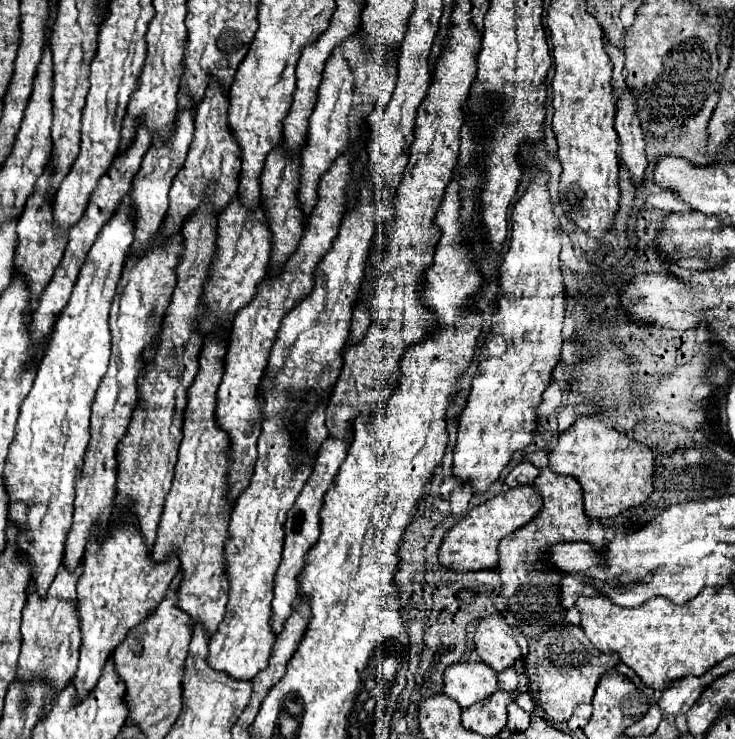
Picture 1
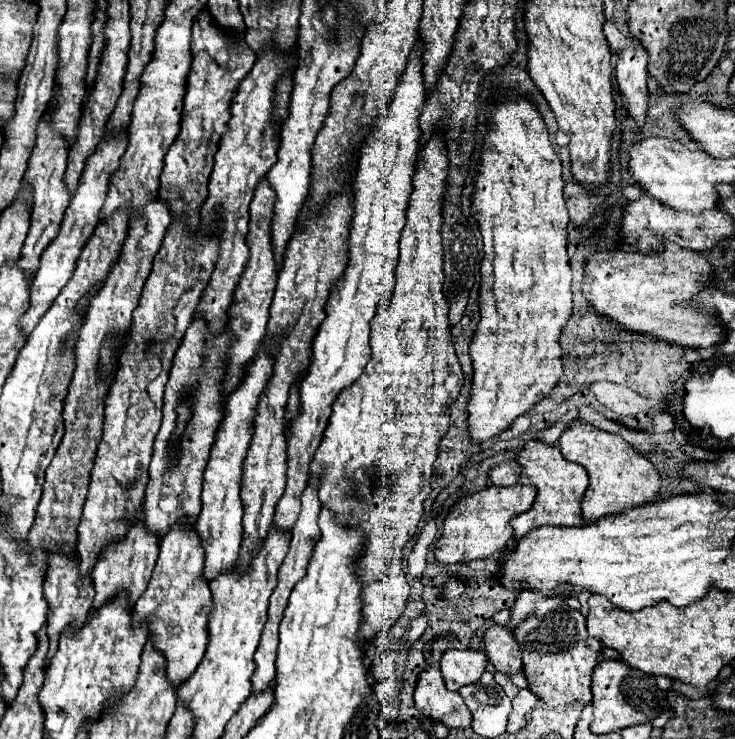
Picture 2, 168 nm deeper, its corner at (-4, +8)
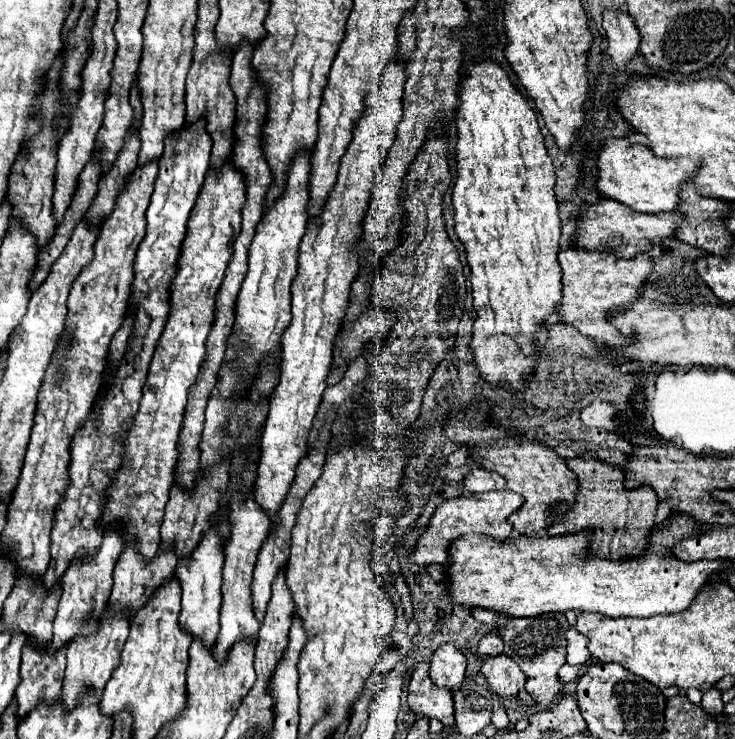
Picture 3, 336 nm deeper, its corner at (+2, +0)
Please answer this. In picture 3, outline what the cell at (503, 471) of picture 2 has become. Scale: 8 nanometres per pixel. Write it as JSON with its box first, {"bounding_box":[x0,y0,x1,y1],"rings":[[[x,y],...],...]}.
{"bounding_box":[465,468,505,492],"rings":[[[475,468],[465,476],[467,492],[489,492],[489,490],[503,490],[503,488],[505,488],[503,476],[489,472],[485,468]]]}

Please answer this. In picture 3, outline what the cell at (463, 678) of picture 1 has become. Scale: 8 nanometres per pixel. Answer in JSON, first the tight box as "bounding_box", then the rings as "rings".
{"bounding_box":[429,644,467,688],"rings":[[[443,644],[439,646],[429,662],[429,674],[437,686],[457,688],[465,680],[467,658],[453,646]]]}

